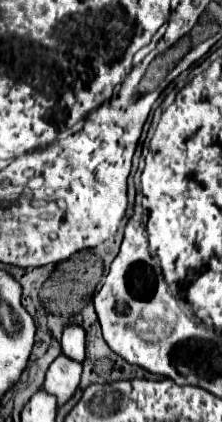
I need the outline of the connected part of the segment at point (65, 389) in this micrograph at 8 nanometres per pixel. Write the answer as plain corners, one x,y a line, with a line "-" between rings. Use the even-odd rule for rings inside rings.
62,353
48,367
44,389
48,393
56,395
58,397
58,405
62,405
74,395
74,391
76,391
76,387
80,383
80,373
82,373
82,363
80,361
70,361

